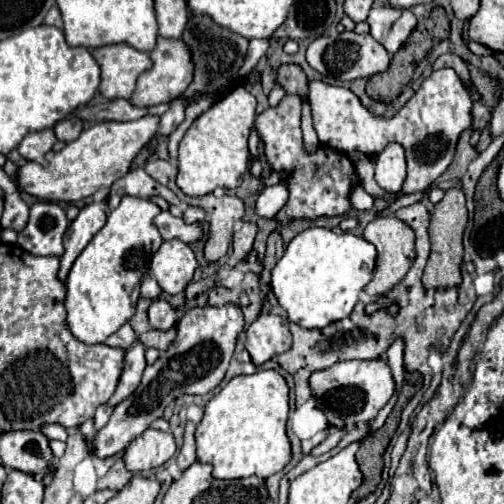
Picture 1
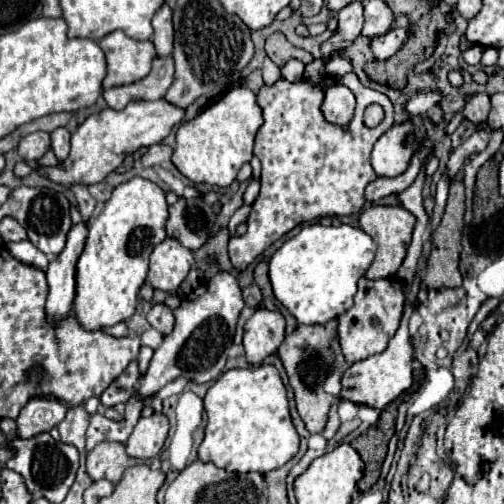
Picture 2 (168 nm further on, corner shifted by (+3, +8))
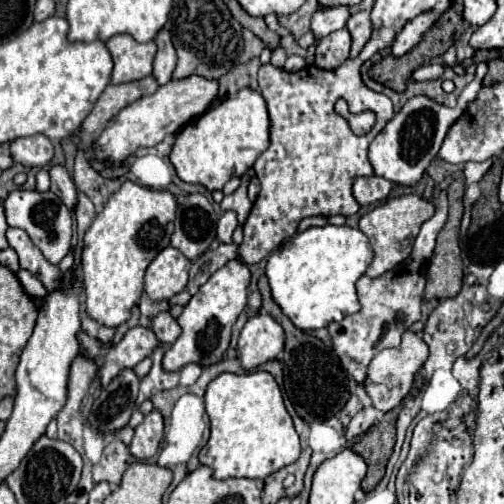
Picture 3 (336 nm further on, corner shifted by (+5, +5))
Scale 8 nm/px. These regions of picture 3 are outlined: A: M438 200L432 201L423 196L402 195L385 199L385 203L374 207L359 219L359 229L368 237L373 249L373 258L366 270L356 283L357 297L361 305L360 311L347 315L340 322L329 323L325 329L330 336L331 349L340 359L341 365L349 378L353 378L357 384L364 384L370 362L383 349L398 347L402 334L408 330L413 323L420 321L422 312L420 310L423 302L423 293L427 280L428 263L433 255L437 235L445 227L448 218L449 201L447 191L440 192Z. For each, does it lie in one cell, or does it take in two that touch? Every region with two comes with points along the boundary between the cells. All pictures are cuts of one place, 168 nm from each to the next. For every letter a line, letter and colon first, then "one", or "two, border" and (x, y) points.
A: two, border (434, 201), (435, 211), (418, 228), (407, 257), (378, 276), (370, 277), (364, 274)

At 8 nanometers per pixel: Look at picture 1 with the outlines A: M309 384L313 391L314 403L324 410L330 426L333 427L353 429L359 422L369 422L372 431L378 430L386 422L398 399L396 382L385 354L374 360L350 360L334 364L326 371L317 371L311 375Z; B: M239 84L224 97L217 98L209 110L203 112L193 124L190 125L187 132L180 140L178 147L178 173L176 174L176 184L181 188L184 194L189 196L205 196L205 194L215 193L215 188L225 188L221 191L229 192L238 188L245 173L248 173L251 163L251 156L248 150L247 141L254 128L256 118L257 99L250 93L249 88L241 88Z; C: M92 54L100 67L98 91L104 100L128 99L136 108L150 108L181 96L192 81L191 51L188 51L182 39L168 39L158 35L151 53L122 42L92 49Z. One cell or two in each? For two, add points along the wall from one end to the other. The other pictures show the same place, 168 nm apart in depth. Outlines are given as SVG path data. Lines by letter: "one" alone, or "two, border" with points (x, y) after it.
A: two, border (396, 391), (378, 414), (369, 422)
B: one
C: two, border (150, 53), (149, 57), (152, 65), (136, 80), (132, 94), (127, 98)

